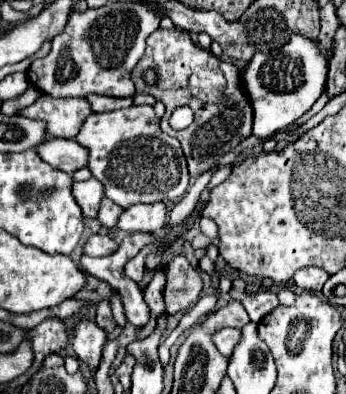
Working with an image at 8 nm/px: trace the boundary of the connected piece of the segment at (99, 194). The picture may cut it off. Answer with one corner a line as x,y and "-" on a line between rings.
93,177
89,181
73,183
73,195
75,195
75,201
79,203
83,215
97,219
101,199
105,197
105,189
101,187
101,183
97,183
97,179
93,179

